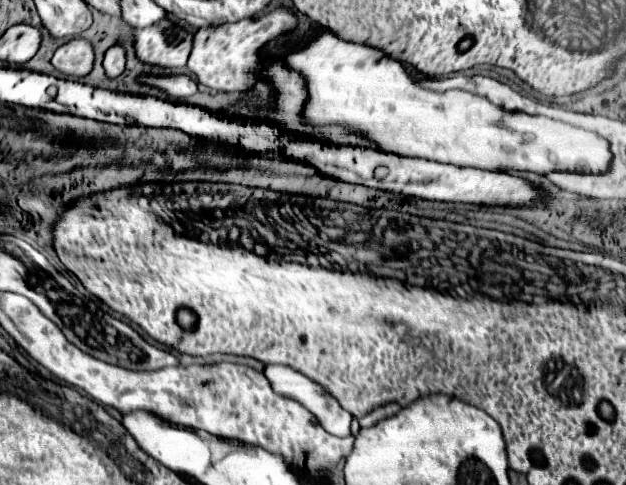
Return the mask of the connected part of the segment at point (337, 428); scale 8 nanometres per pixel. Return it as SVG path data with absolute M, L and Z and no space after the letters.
M267 365L265 375L271 381L273 391L305 405L325 431L337 437L351 435L351 415L319 383L313 383L307 375L299 375L299 371L285 365Z

